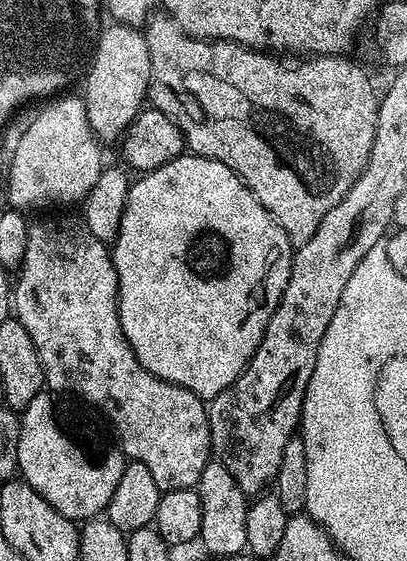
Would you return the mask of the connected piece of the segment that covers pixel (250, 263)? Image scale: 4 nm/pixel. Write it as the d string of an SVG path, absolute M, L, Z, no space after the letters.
M183 153L168 161L168 165L160 165L160 169L139 174L131 182L128 201L124 205L124 217L120 221L118 236L112 244L112 258L118 278L120 329L124 329L124 337L128 345L132 345L132 353L136 353L140 365L144 365L148 373L172 385L180 385L196 393L202 400L209 401L224 393L224 389L228 389L228 385L232 385L232 381L240 377L240 373L256 353L264 337L264 329L288 285L292 244L284 229L272 217L272 213L268 213L268 209L260 205L260 201L250 192L246 182L232 169L228 169L228 165L224 165L219 159Z

